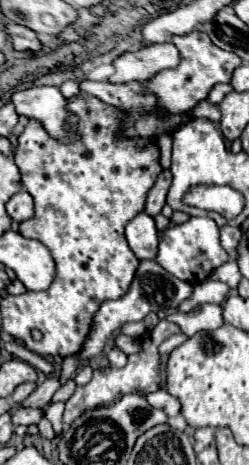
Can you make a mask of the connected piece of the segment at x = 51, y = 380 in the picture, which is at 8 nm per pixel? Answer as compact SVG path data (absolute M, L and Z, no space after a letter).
M50 374L50 376L48 376L48 378L22 402L22 406L42 408L42 406L46 406L46 404L50 402L52 394L54 394L58 388L60 388L60 378L58 378L56 374Z

